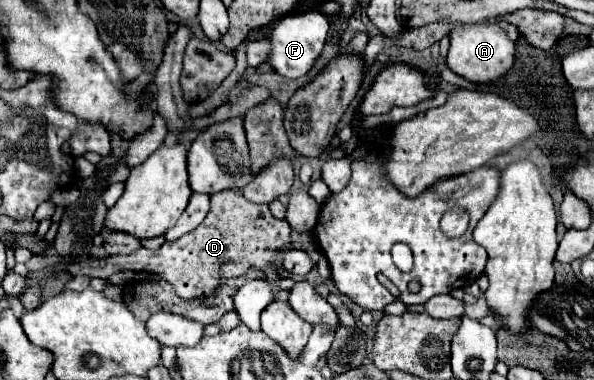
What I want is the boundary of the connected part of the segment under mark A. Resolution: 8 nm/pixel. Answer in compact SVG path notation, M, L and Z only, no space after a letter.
M477 24L477 26L463 26L457 32L451 32L451 48L447 54L447 66L477 84L493 82L501 78L513 66L515 44L507 38L507 34L499 28L499 24Z

